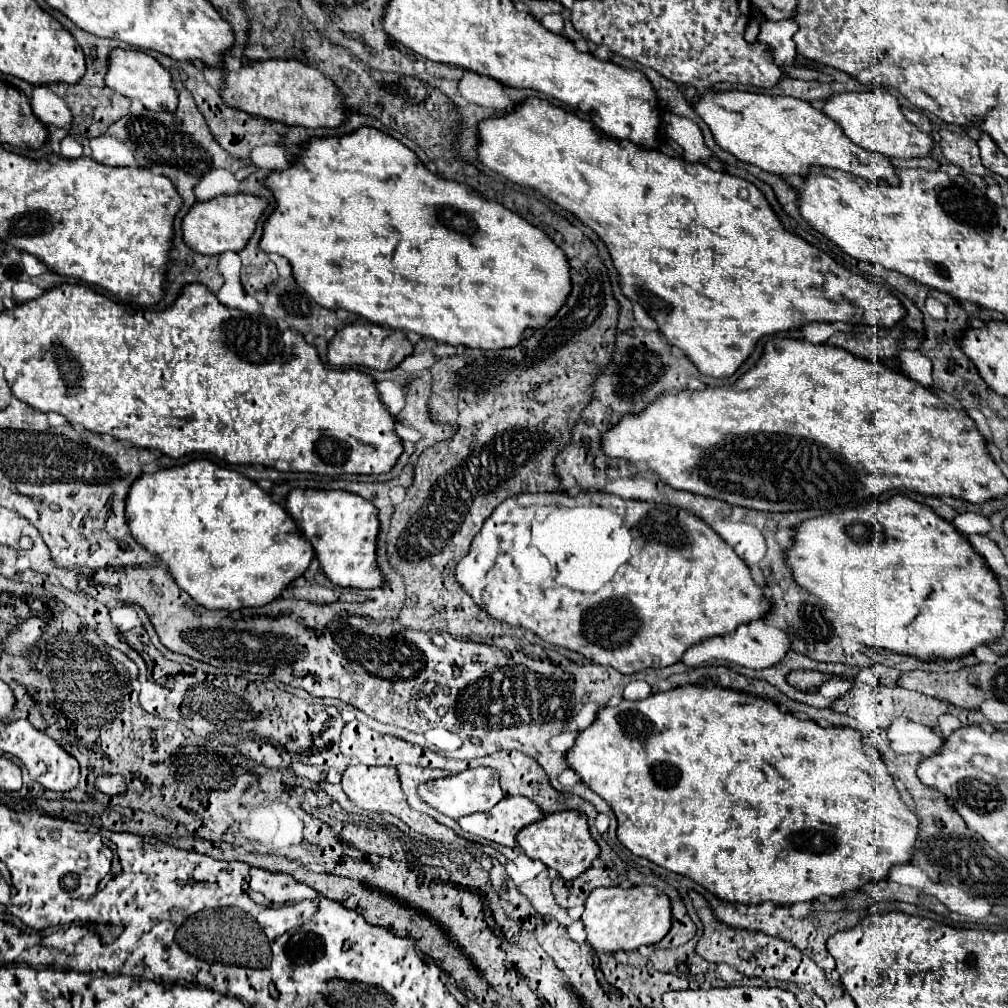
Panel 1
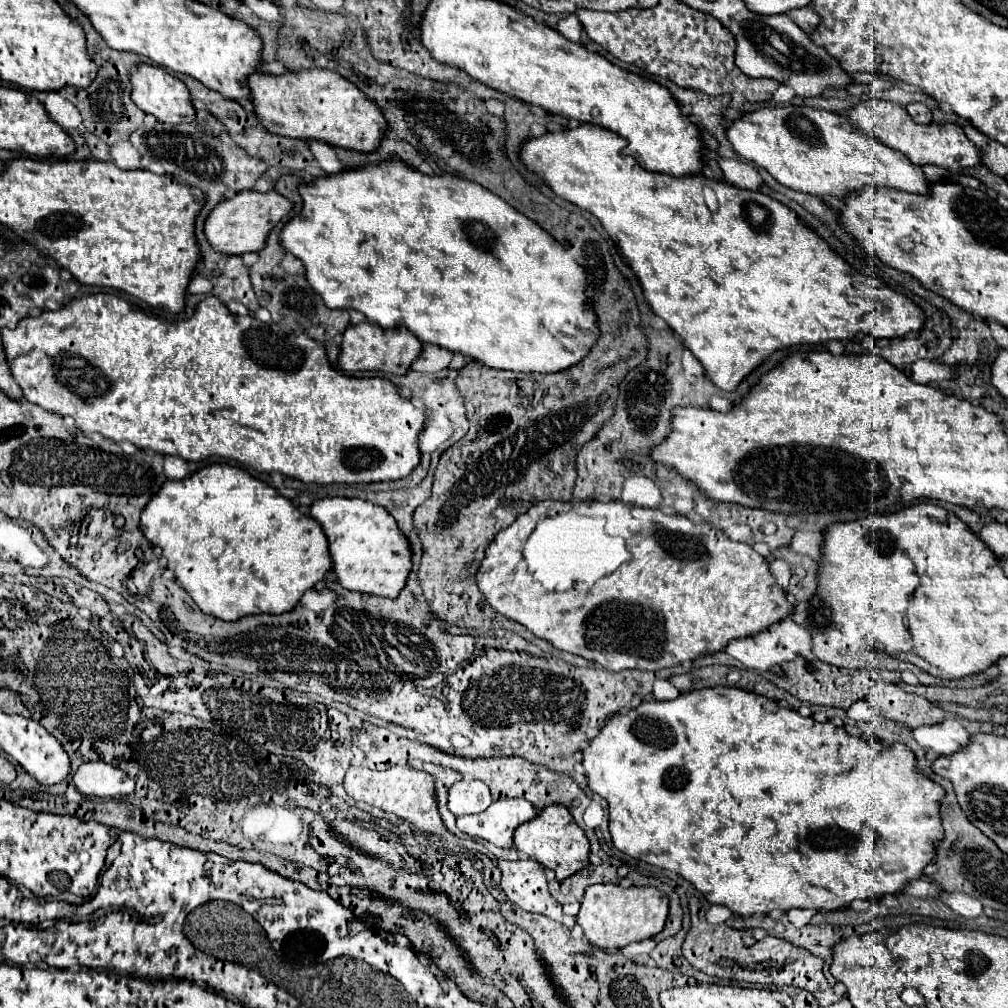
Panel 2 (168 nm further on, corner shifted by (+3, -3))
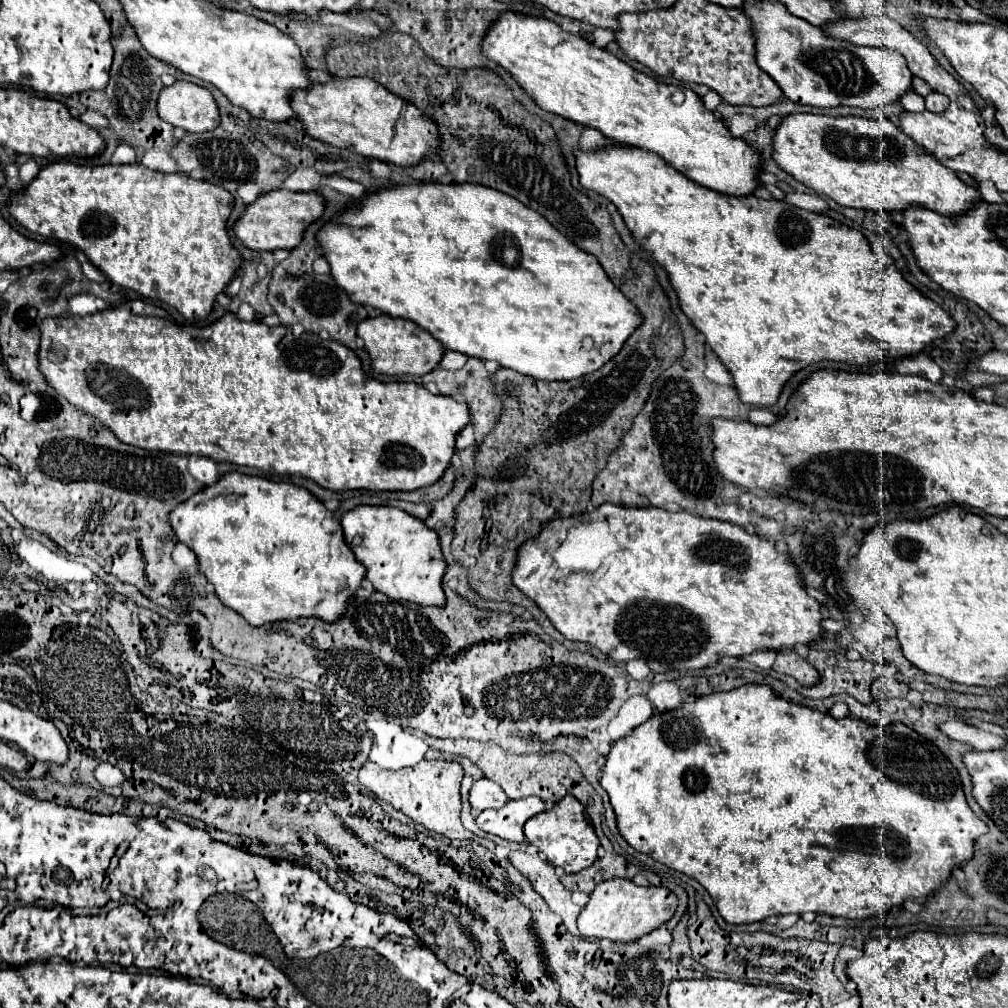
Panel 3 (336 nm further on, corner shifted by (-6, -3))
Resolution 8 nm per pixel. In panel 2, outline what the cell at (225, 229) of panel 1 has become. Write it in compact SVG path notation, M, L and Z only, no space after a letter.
M241 191L233 197L221 201L205 219L203 233L211 247L219 253L227 255L241 255L249 251L261 251L267 233L279 223L291 209L291 201L281 197L275 191L259 193L259 191Z

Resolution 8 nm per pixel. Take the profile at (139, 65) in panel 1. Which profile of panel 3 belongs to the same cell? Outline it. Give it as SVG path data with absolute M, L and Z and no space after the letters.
M178 81L172 87L164 87L158 97L158 115L190 133L206 133L218 127L220 113L212 93L196 83Z

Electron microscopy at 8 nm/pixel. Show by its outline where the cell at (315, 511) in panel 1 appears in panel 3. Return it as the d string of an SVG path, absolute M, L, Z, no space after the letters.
M360 505L342 517L346 543L354 551L360 563L366 565L366 579L376 591L404 599L418 605L444 607L442 577L446 573L446 559L440 549L440 539L434 529L422 525L410 513L398 507L370 507Z

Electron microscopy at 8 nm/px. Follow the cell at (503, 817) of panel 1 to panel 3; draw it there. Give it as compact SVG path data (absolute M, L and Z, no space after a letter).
M526 797L518 801L508 801L500 809L486 809L476 817L476 825L492 835L508 841L526 841L524 823L544 811L544 801L540 797Z

